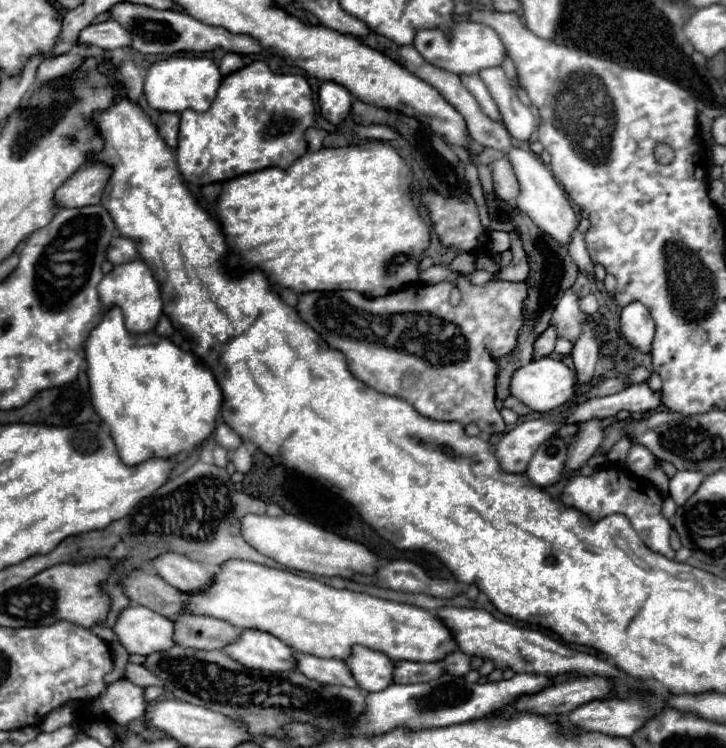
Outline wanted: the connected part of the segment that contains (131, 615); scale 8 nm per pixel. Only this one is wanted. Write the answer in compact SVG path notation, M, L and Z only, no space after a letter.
M140 605L124 609L114 631L128 653L150 655L156 651L168 651L176 645L174 623Z

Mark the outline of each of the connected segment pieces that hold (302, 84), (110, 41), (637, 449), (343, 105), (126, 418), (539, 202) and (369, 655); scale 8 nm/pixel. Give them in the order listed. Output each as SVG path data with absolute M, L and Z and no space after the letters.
M258 59L226 75L206 113L182 113L178 169L192 185L222 183L266 167L290 167L308 151L306 131L314 125L312 89L302 75L276 75Z
M104 21L104 23L92 23L86 29L82 29L76 43L78 47L100 47L112 51L118 47L128 47L130 35L128 31L124 31L124 27L120 27L120 23Z
M632 441L630 453L628 453L624 465L626 465L634 475L650 481L662 495L668 495L668 477L666 477L666 473L662 471L658 459L656 459L644 445Z
M324 81L318 93L318 103L320 103L322 117L338 125L350 115L354 99L346 87L340 87L338 83L332 83L332 81Z
M118 307L106 311L102 323L92 329L86 341L86 361L94 411L110 427L112 439L116 439L118 455L128 467L136 467L154 457L174 459L180 453L198 449L214 433L224 395L212 371L208 371L208 367L204 367L204 363L200 363L192 353L184 353L170 339L158 337L156 333L132 337L124 327Z
M512 147L512 151L508 151L508 157L510 157L514 171L516 171L516 177L520 181L520 195L516 199L518 209L522 213L526 213L556 243L568 247L568 243L572 241L572 233L578 229L578 215L576 215L568 195L566 195L566 191L552 177L550 167L544 165L540 161L540 157L534 155L532 151L524 151L520 147Z
M356 645L346 663L364 691L384 691L394 685L394 663L384 653Z

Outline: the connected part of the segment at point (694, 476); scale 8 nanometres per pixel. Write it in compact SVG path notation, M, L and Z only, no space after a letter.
M678 471L670 479L670 497L676 501L678 507L682 507L694 495L702 481L704 475L700 475L700 471Z

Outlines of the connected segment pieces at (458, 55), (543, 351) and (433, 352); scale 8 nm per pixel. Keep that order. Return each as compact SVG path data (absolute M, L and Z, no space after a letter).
M458 21L452 27L452 33L448 35L446 31L440 29L422 29L416 33L414 39L416 51L434 67L440 67L444 71L456 73L456 75L476 75L482 69L490 67L502 67L508 51L498 37L498 33L482 23L472 23L472 21Z
M550 325L542 335L540 339L536 339L534 343L534 359L544 359L548 355L554 353L554 345L556 345L556 339L558 339L558 331L556 331L556 325Z
M460 275L454 285L462 293L458 305L450 303L452 281L442 281L436 285L410 285L380 299L366 299L356 291L304 293L298 299L296 311L330 347L346 355L352 375L362 383L368 383L372 389L408 401L422 417L456 421L462 427L476 423L486 435L502 433L506 423L494 405L496 375L500 371L500 359L516 349L518 333L524 325L522 309L528 297L528 285L510 281L474 285L466 275Z

